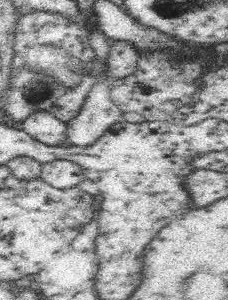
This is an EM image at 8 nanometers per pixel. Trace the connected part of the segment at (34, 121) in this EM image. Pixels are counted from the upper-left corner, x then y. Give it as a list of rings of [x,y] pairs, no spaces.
[[[49,111],[35,112],[20,128],[33,139],[47,146],[68,145],[67,125]]]

